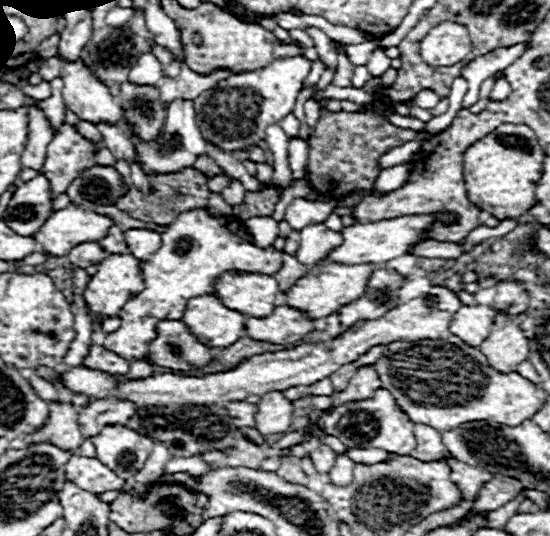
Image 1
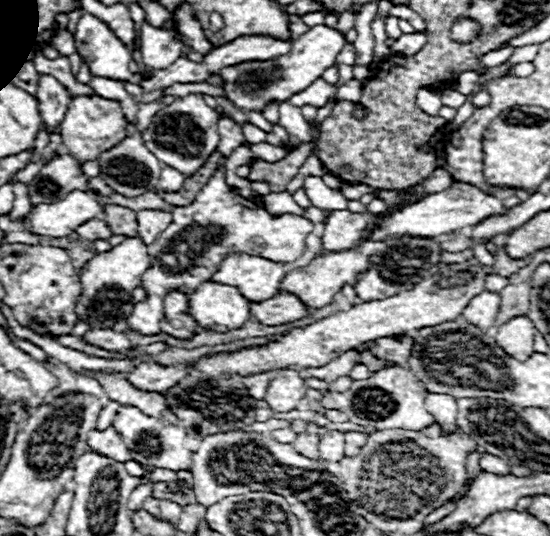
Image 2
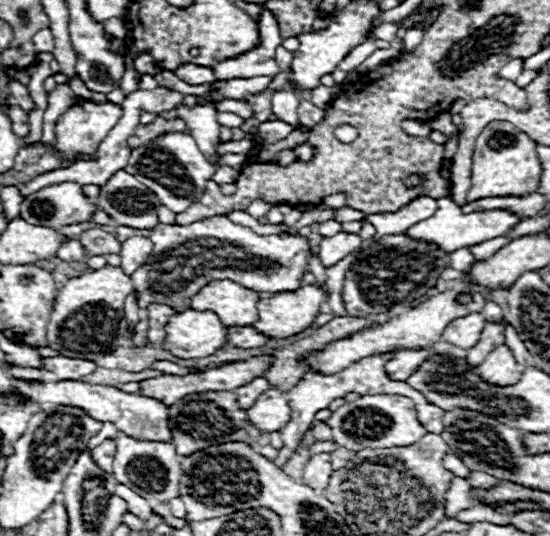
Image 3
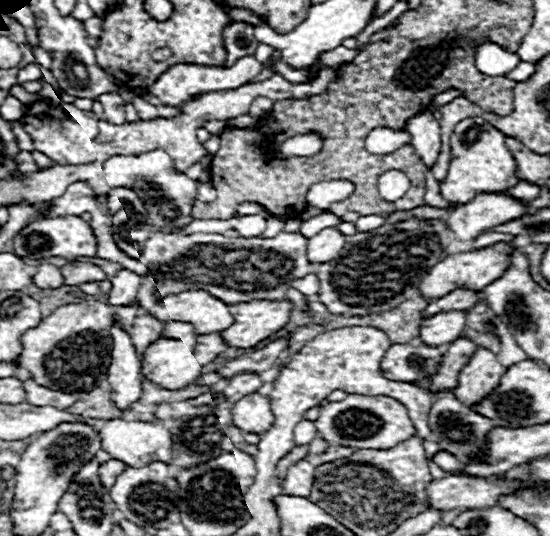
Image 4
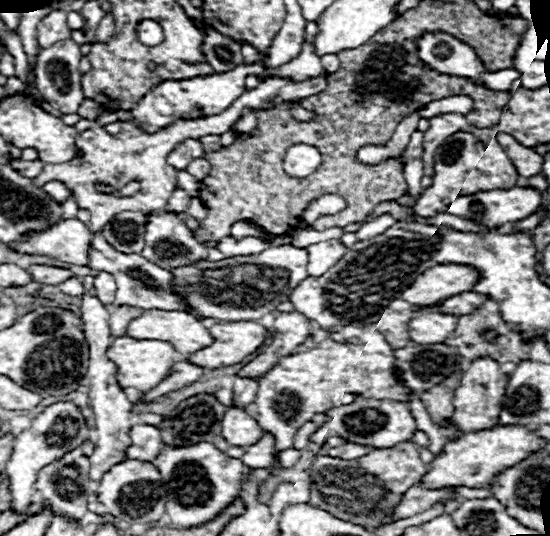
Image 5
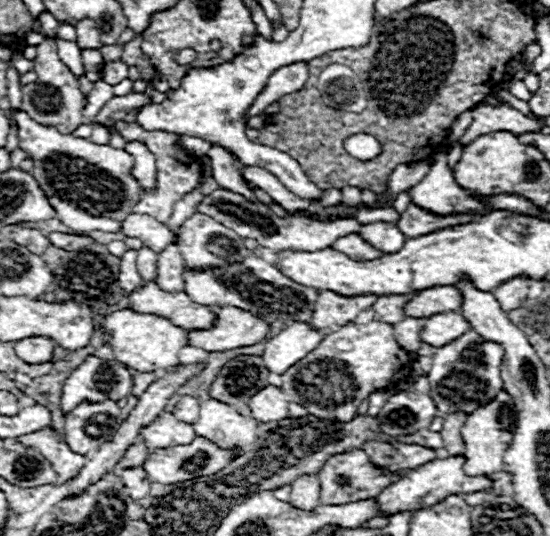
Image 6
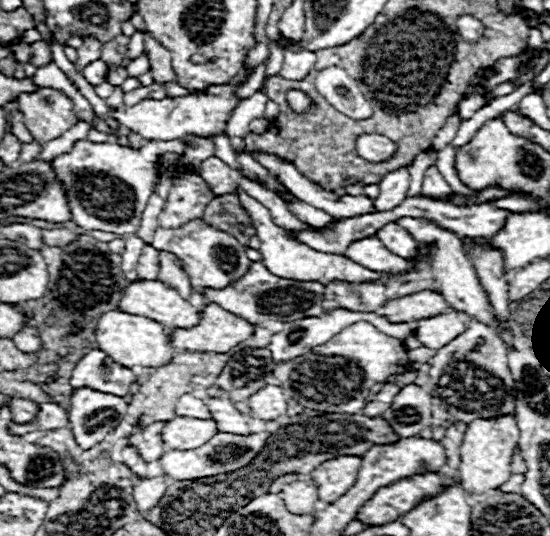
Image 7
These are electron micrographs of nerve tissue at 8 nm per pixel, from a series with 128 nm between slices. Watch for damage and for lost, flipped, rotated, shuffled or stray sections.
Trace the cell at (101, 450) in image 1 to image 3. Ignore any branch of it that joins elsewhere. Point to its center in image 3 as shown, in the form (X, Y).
(151, 468)

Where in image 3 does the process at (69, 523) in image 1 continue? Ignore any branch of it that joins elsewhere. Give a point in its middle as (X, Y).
(95, 511)

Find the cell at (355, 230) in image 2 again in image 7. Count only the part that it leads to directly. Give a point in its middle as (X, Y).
(398, 241)

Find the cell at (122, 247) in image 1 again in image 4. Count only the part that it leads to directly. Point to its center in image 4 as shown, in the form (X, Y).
(75, 273)

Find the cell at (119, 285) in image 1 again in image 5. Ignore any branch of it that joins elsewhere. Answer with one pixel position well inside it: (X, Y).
(46, 352)

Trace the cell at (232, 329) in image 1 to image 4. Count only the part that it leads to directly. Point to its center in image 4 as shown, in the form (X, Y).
(172, 364)

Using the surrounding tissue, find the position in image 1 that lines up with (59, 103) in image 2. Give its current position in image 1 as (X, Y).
(43, 126)

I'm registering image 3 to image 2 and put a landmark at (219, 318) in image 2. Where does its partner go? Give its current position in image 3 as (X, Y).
(205, 340)

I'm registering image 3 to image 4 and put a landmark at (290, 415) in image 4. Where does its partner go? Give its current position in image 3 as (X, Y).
(307, 412)

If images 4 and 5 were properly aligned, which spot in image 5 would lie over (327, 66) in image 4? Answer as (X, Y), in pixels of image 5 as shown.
(311, 82)

